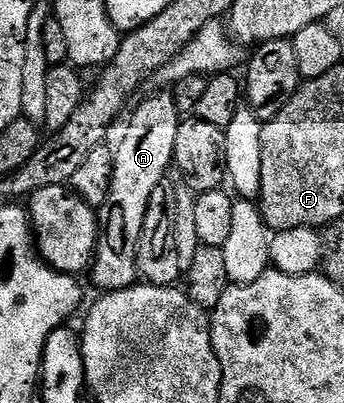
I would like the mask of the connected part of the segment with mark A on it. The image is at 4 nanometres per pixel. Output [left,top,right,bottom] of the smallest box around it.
[92,94,180,292]

